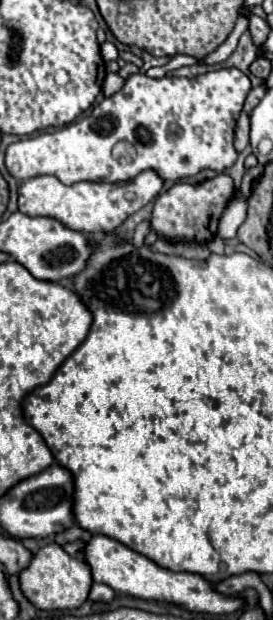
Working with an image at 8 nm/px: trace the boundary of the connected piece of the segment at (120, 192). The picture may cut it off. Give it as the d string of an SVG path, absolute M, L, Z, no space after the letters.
M143 171L141 175L125 183L85 181L75 185L63 185L53 175L39 175L19 185L17 205L19 205L19 211L25 215L51 217L51 219L57 219L61 225L67 225L69 229L75 229L87 237L95 237L95 235L117 229L131 213L139 211L143 205L153 201L161 193L163 183L165 181L155 171Z

